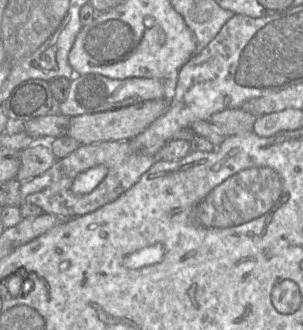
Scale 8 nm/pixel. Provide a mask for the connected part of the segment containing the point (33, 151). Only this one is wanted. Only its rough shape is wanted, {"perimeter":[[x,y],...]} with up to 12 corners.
{"perimeter":[[49,142],[20,151],[16,179],[27,181],[57,161]]}

